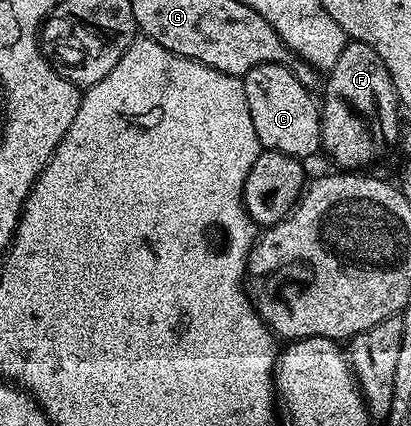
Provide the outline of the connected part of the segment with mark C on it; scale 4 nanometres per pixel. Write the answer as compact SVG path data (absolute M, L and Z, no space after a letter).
M283 62L258 64L242 77L250 120L263 149L301 160L320 150L320 107L317 99L312 99L313 91L300 83L291 68Z

